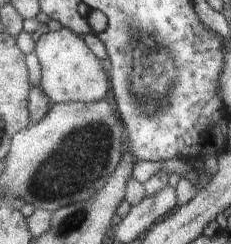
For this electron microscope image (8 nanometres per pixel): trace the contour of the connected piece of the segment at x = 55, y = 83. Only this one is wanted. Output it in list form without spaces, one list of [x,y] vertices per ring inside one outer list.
[[[62,27],[57,31],[43,31],[37,36],[35,55],[41,65],[41,88],[56,104],[92,103],[102,101],[110,93],[109,73],[102,69],[100,60],[82,36]]]

